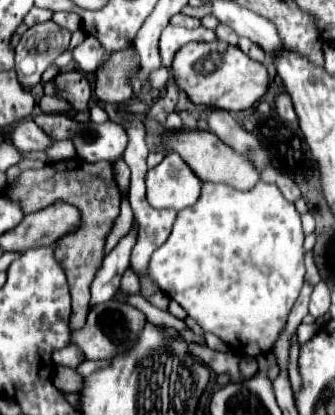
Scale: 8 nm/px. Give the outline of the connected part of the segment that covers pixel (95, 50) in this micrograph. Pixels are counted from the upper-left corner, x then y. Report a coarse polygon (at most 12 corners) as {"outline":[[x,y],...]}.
{"outline":[[89,35],[73,49],[73,60],[85,73],[95,73],[105,49]]}

